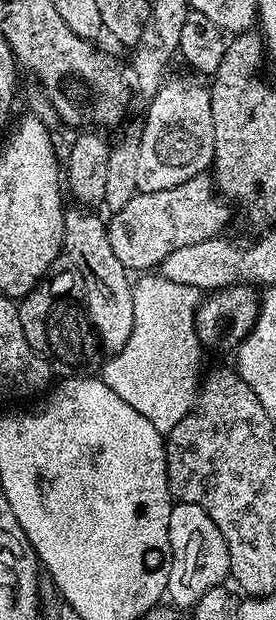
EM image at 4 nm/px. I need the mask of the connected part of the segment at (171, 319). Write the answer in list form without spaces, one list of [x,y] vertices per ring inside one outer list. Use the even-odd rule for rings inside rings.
[[[147,273],[142,276],[140,283],[136,282],[131,288],[133,293],[133,333],[127,344],[108,361],[103,367],[101,378],[103,382],[121,397],[141,417],[153,425],[153,429],[164,433],[171,431],[181,417],[185,417],[197,398],[197,379],[195,374],[199,371],[199,351],[201,344],[195,336],[193,313],[198,311],[201,302],[201,292],[198,287],[177,285],[177,281],[169,281],[159,273]]]

